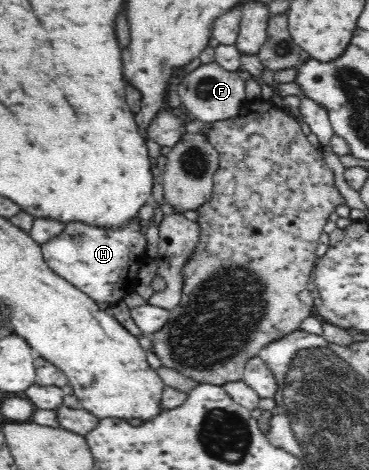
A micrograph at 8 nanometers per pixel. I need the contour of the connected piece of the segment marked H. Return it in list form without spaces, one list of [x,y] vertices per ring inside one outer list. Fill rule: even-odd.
[[[137,216],[120,226],[94,227],[85,222],[67,222],[61,235],[41,244],[40,248],[51,271],[85,292],[95,304],[116,305],[134,292],[148,246]]]

